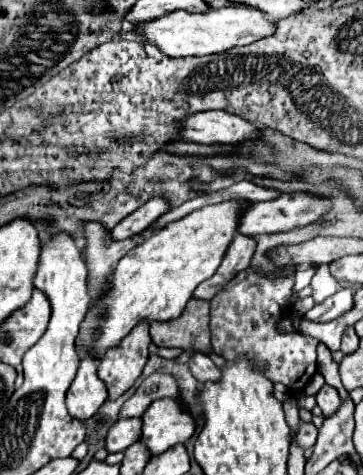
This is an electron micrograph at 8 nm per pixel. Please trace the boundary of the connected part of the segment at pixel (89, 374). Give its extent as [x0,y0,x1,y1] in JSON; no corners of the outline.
[66,351,108,421]

